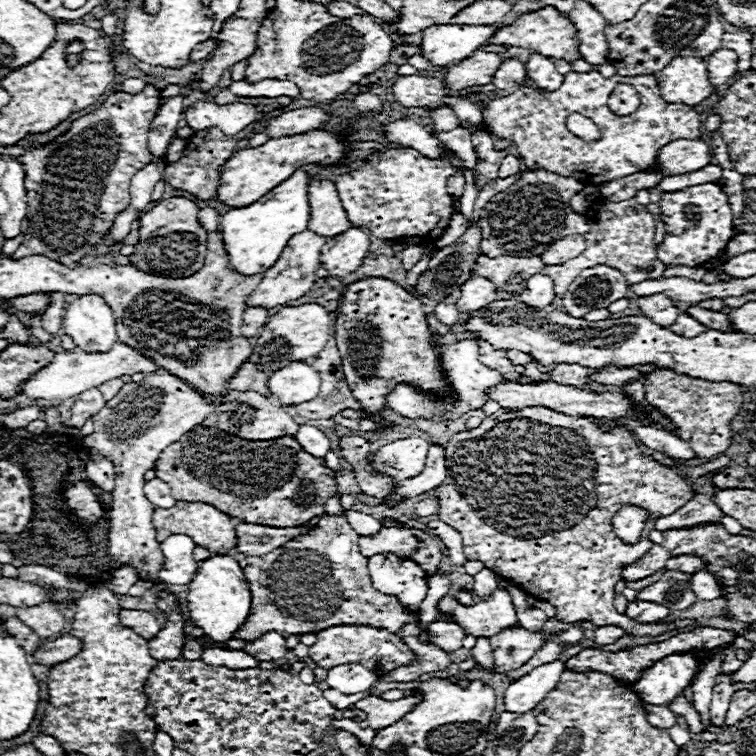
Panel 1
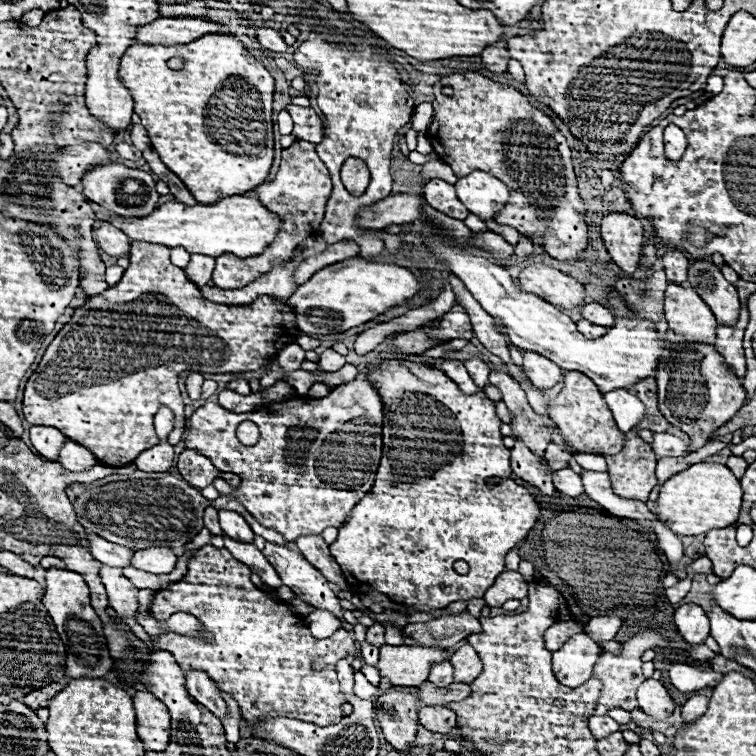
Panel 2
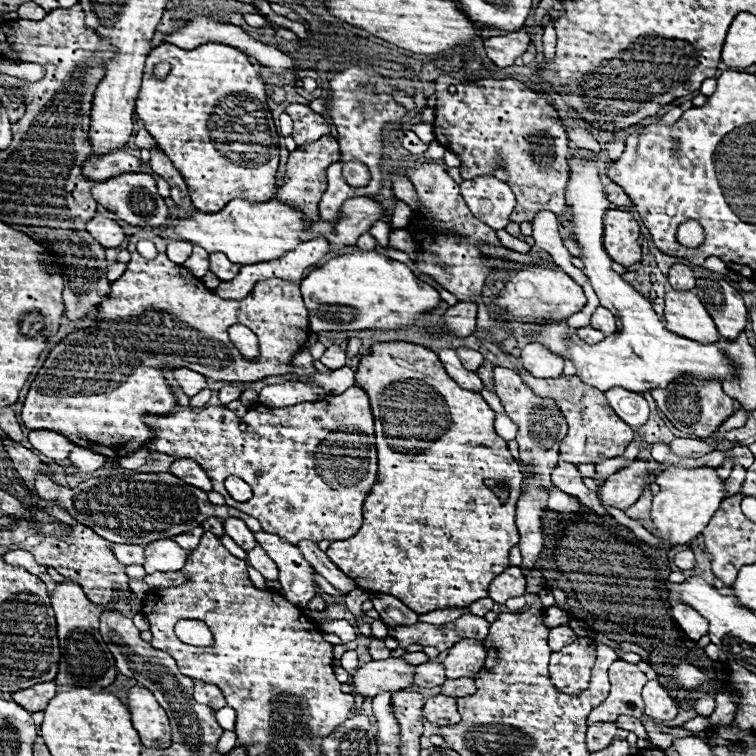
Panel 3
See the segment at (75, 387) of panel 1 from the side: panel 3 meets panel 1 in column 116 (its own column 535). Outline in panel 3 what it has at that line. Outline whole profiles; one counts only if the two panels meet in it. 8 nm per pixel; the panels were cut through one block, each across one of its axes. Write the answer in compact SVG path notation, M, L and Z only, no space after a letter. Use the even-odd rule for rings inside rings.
M532 342L522 348L522 366L536 378L558 378L564 368L564 358L542 344Z

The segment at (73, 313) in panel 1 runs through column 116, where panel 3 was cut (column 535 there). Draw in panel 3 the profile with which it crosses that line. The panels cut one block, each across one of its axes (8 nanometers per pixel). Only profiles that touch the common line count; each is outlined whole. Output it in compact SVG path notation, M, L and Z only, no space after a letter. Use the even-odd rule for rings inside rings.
M574 148L568 154L568 166L570 178L566 186L566 202L572 208L574 242L582 250L584 272L598 296L600 305L616 316L618 330L614 336L604 338L596 346L588 346L582 344L576 334L570 338L570 342L562 338L568 332L566 322L544 322L542 332L538 336L532 336L530 340L548 346L562 358L570 356L578 368L580 380L602 392L606 392L606 388L620 386L642 394L654 388L666 388L670 382L684 374L696 380L734 380L738 376L738 368L718 344L702 344L666 330L664 322L654 312L650 300L646 300L636 288L632 288L626 280L622 280L620 274L612 270L612 260L602 248L602 216L614 206L606 200L606 194L602 192L596 154L584 148Z

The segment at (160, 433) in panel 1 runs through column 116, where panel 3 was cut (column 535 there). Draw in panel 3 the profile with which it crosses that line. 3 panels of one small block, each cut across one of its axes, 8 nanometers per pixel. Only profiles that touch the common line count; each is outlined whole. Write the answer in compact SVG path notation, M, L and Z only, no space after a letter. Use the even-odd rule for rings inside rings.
M494 368L494 390L502 400L502 406L506 410L506 414L518 424L518 436L516 442L520 444L520 464L524 468L524 486L522 486L522 494L516 506L516 524L518 524L518 532L520 532L520 550L522 550L522 572L528 574L538 556L540 550L544 546L544 532L542 532L542 514L548 508L548 486L552 486L550 474L558 464L558 454L560 454L560 442L568 432L564 414L558 410L556 402L552 398L540 398L536 396L526 384L524 380L508 368Z

